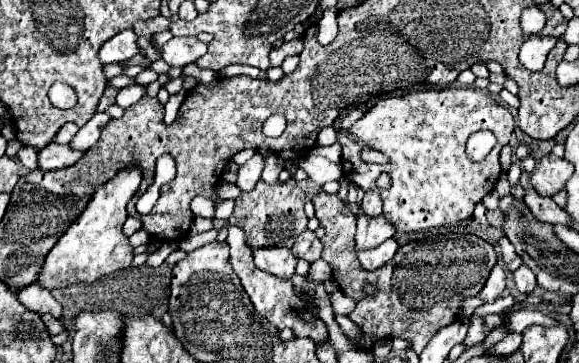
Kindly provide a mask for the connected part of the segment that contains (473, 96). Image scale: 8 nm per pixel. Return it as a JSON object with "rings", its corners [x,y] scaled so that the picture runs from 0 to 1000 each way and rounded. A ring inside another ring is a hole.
{"rings":[[[774,240],[774,245],[739,245],[739,251],[715,251],[694,267],[670,267],[653,278],[642,300],[632,306],[625,328],[618,328],[604,350],[604,372],[615,377],[604,383],[601,372],[584,372],[584,388],[591,399],[591,460],[594,488],[608,504],[615,504],[629,526],[656,532],[663,554],[663,598],[698,642],[729,636],[739,625],[760,625],[760,620],[788,620],[791,609],[815,592],[819,565],[829,559],[857,510],[864,488],[864,416],[881,388],[881,372],[888,361],[888,328],[884,311],[864,289],[857,273],[850,273],[839,251],[829,245],[801,245],[801,240]],[[846,355],[857,372],[853,410],[839,427],[836,444],[815,449],[805,421],[801,399],[812,366]],[[636,399],[649,416],[660,416],[674,444],[663,452],[632,449],[622,438],[622,410]],[[667,471],[677,488],[677,515],[667,526],[649,521],[649,488]]]}

